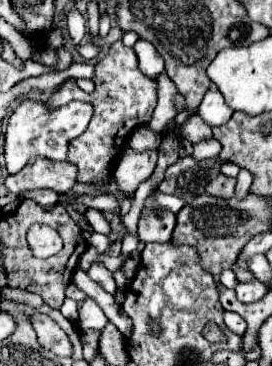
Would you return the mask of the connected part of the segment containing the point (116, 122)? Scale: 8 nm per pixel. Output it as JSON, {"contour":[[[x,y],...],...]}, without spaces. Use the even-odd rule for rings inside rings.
{"contour":[[[114,42],[108,54],[96,62],[94,84],[96,88],[92,94],[78,96],[78,86],[74,84],[74,80],[64,82],[50,96],[48,108],[60,108],[72,100],[90,102],[94,106],[94,116],[90,120],[88,130],[68,144],[66,160],[78,168],[78,176],[76,176],[78,182],[90,186],[94,184],[98,188],[108,188],[108,184],[112,182],[116,160],[120,158],[120,152],[126,148],[132,130],[142,124],[148,124],[152,118],[154,104],[156,104],[156,82],[150,80],[148,76],[142,76],[132,48],[126,48],[122,42]]]}

